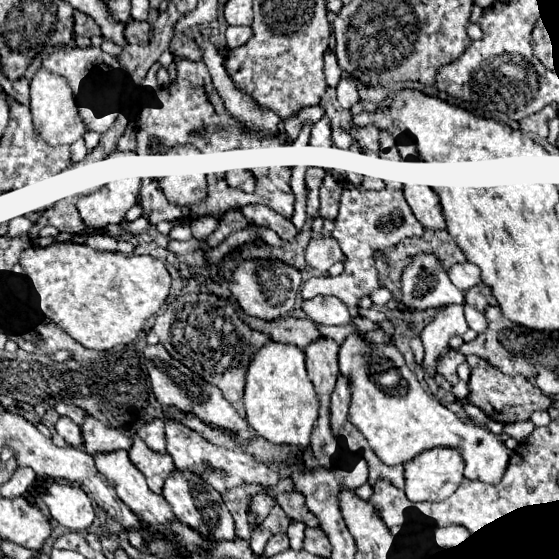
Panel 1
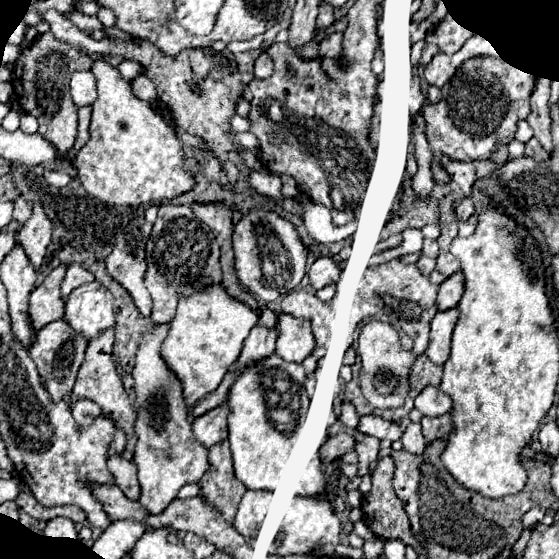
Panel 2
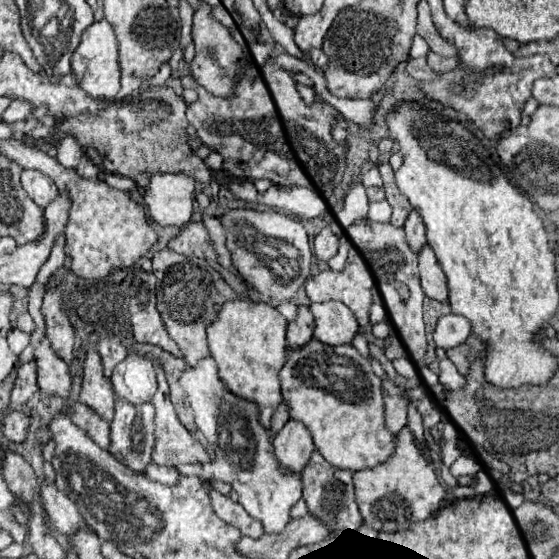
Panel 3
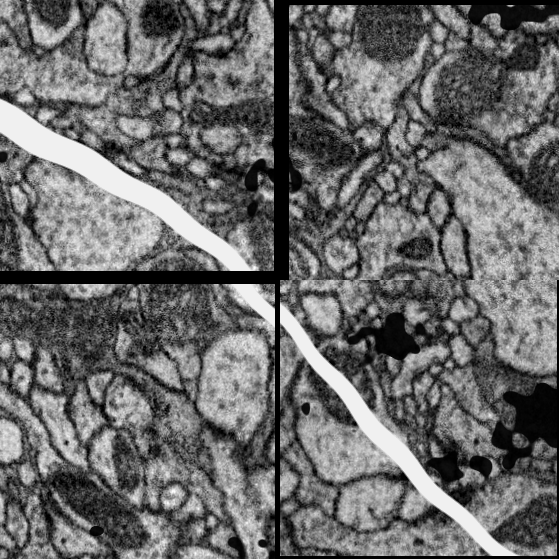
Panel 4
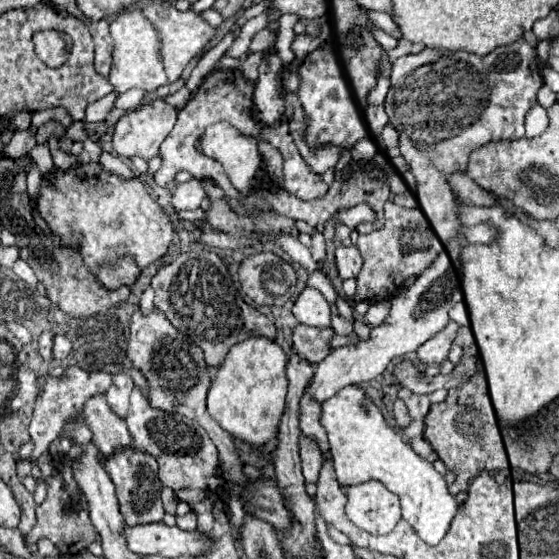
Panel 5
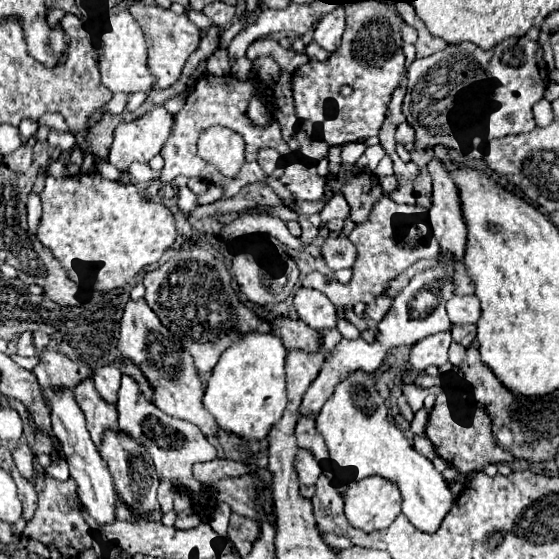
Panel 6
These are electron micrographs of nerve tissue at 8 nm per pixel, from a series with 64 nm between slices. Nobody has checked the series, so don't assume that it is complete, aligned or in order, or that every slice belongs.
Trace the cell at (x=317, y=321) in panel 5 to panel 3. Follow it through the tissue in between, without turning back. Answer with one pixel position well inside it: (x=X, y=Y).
(x=336, y=325)

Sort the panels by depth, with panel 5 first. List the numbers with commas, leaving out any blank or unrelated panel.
5, 6, 1, 4, 2, 3

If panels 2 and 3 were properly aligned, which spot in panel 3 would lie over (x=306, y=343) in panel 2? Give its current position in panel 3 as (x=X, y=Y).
(x=344, y=319)

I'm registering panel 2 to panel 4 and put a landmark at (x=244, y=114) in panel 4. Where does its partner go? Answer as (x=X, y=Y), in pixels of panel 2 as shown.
(x=303, y=126)

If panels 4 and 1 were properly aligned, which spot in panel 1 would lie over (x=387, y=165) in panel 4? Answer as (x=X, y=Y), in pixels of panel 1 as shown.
(x=330, y=141)

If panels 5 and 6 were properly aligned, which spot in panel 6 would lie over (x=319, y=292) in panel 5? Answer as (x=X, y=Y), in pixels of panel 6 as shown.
(x=317, y=287)

